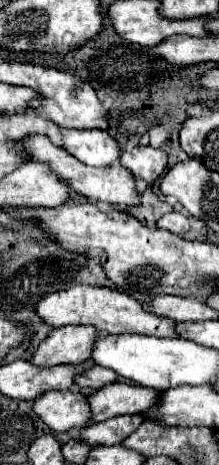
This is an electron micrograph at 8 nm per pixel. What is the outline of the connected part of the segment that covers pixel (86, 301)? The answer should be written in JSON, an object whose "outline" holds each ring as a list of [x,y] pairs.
{"outline":[[[81,284],[61,288],[41,298],[35,304],[35,314],[39,316],[41,322],[45,322],[51,328],[61,328],[67,324],[83,324],[83,326],[95,326],[103,334],[133,332],[133,334],[173,338],[173,320],[165,320],[161,316],[153,316],[153,312],[145,312],[145,308],[133,296],[113,288],[81,286]]]}

